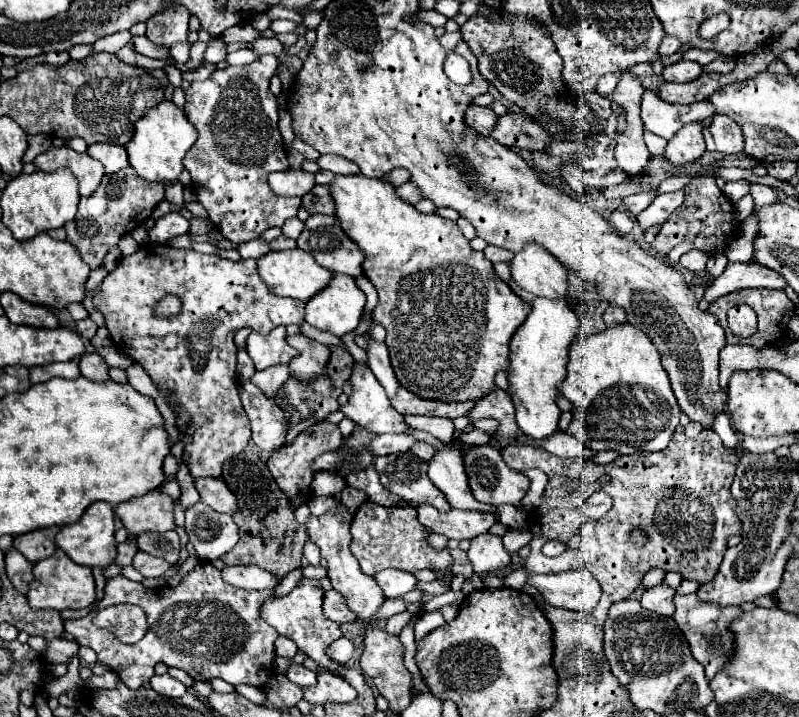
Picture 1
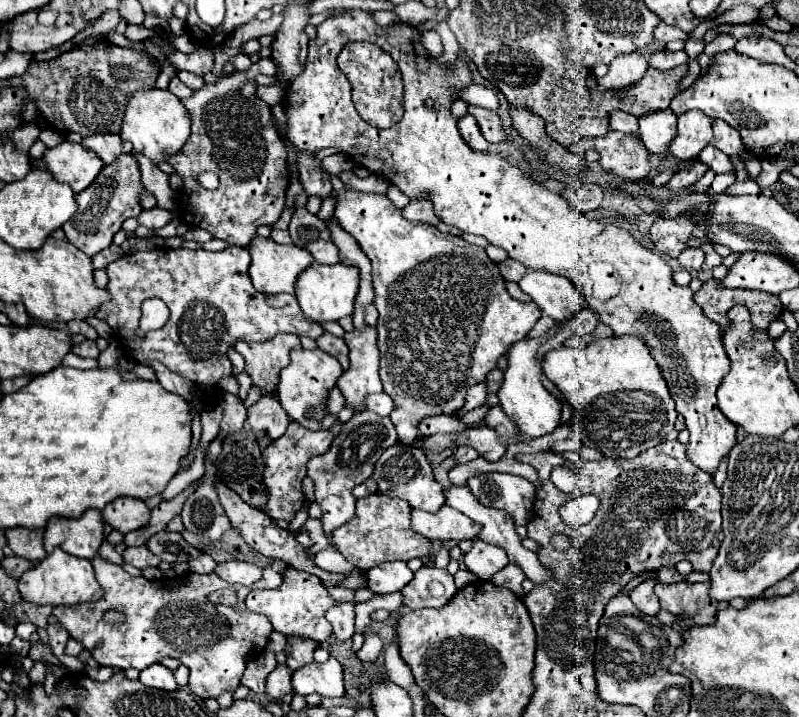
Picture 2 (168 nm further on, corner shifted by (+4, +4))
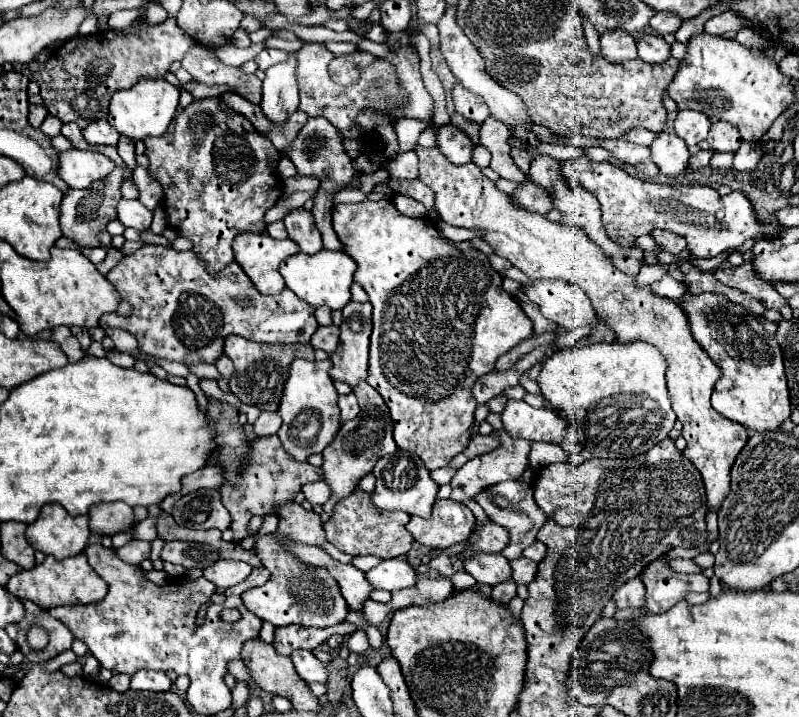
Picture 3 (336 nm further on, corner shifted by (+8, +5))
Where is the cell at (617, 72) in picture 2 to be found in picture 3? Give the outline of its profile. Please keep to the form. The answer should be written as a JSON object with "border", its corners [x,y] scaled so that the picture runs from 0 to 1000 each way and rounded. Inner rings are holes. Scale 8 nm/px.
{"border":[[[765,43],[750,49],[750,57],[752,57],[752,74],[760,85],[782,85],[797,79],[795,52],[790,46]]]}

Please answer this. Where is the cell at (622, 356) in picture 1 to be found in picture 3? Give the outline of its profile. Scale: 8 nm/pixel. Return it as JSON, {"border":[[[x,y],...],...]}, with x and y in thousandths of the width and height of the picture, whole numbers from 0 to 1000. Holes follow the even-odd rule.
{"border":[[[750,478],[727,487],[710,487],[692,492],[680,503],[680,515],[672,526],[682,559],[700,570],[712,590],[722,598],[725,618],[740,637],[757,640],[785,640],[812,629],[817,621],[830,615],[842,590],[847,587],[845,573],[840,570],[835,537],[832,537],[835,503],[832,498],[812,478]]]}

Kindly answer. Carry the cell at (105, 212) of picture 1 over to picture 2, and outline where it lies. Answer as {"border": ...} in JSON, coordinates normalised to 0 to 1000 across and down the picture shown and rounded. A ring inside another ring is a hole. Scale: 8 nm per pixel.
{"border":[[[156,215],[146,226],[134,229],[124,240],[119,254],[94,273],[99,290],[86,304],[86,310],[79,312],[84,335],[91,338],[99,349],[104,349],[109,357],[119,357],[121,351],[136,346],[141,338],[141,329],[151,321],[154,307],[176,298],[176,293],[179,293],[176,282],[174,282],[176,268],[179,268],[179,259],[176,259],[174,226],[166,215]]]}

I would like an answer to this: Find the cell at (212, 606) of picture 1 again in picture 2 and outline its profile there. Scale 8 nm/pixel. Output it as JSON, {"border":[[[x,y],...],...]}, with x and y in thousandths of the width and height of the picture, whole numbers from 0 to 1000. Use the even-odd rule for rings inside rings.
{"border":[[[116,781],[119,806],[129,820],[129,831],[116,842],[69,845],[66,856],[89,890],[101,895],[124,929],[146,934],[184,929],[212,915],[224,921],[239,934],[237,962],[247,974],[274,974],[282,962],[297,962],[307,929],[314,918],[324,915],[342,881],[339,868],[332,859],[314,856],[307,845],[307,834],[319,820],[349,820],[354,803],[344,795],[329,795],[329,806],[314,817],[289,817],[272,801],[229,801],[219,806],[184,809],[179,803],[161,803],[151,789],[126,781]],[[277,820],[292,820],[297,826],[297,842],[277,845],[262,837],[262,828]],[[131,851],[151,851],[159,865],[154,870],[131,870],[126,865]]]}

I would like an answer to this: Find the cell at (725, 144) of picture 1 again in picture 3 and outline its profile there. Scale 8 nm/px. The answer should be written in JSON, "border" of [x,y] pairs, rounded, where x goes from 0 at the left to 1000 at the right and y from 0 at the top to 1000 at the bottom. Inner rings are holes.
{"border":[[[897,169],[890,174],[885,199],[887,199],[887,208],[892,208],[892,211],[920,213],[927,202],[927,191],[925,191],[925,183],[920,180],[920,174],[910,174],[910,169]]]}

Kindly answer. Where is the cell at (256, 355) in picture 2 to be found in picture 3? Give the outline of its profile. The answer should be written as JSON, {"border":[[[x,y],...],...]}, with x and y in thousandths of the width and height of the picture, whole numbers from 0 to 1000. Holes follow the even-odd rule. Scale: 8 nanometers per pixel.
{"border":[[[287,467],[279,481],[282,495],[292,503],[294,520],[287,529],[287,543],[292,551],[297,551],[304,562],[319,565],[327,573],[347,573],[352,551],[354,551],[354,537],[362,526],[362,509],[367,501],[387,501],[394,503],[392,492],[394,487],[389,481],[334,481],[334,478],[319,478],[309,476],[299,467]]]}

